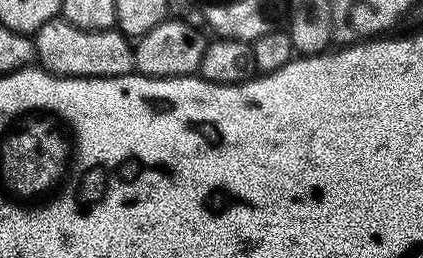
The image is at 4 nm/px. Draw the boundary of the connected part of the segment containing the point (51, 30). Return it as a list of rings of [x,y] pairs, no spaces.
[[[55,18],[44,22],[33,33],[34,55],[37,63],[57,76],[83,76],[84,78],[112,78],[129,76],[134,72],[134,44],[131,37],[117,27],[108,30],[84,30],[72,22]]]

